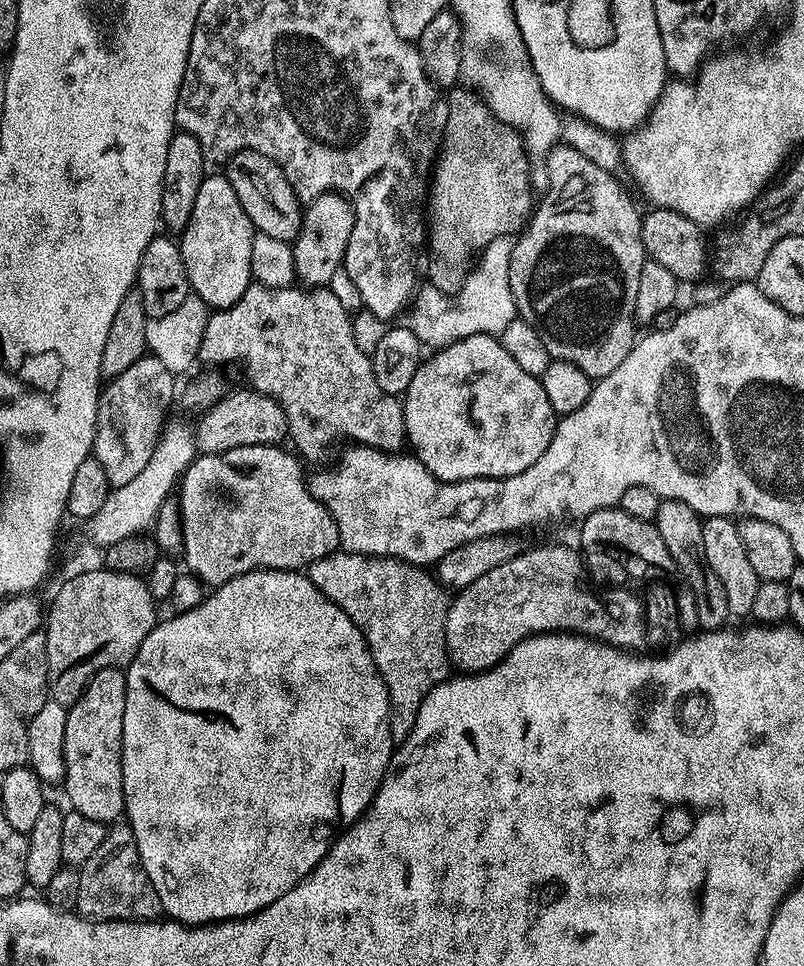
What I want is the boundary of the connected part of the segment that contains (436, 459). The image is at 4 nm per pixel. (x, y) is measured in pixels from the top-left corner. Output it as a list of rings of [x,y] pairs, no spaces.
[[[495,335],[467,337],[465,340],[454,342],[453,345],[433,351],[430,356],[432,357],[429,360],[427,357],[416,369],[408,391],[402,396],[404,434],[407,443],[410,448],[412,444],[411,451],[416,459],[424,463],[426,470],[430,470],[430,474],[434,474],[439,480],[449,482],[453,480],[501,480],[507,476],[522,474],[522,470],[534,466],[534,462],[538,462],[538,458],[542,458],[542,454],[550,446],[550,438],[556,429],[558,417],[550,406],[550,398],[546,398],[546,390],[541,386],[539,379],[526,374],[526,370],[522,370],[522,366],[518,366],[518,362],[514,362],[514,358],[510,358],[510,354],[506,354],[506,350],[500,345],[500,341]]]

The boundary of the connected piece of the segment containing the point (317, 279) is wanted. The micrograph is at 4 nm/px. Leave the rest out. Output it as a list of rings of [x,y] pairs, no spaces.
[[[327,192],[322,194],[317,200],[311,201],[307,205],[308,213],[304,216],[304,225],[300,228],[300,237],[292,244],[294,254],[295,279],[304,286],[328,286],[333,282],[336,272],[341,271],[346,254],[346,246],[350,242],[350,234],[356,225],[356,213],[352,210],[352,201],[346,196],[341,196],[339,192]]]

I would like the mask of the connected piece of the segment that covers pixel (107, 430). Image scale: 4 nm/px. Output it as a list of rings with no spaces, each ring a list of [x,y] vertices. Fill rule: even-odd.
[[[146,354],[103,385],[96,415],[94,455],[102,462],[112,488],[126,486],[150,462],[150,454],[154,454],[169,419],[168,407],[176,392],[176,380],[157,356]]]

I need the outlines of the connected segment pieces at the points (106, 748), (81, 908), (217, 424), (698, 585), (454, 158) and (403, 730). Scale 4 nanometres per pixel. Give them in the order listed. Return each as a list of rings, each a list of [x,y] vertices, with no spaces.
[[[103,668],[98,670],[90,678],[90,682],[82,690],[82,694],[68,708],[66,718],[66,736],[64,738],[64,757],[66,758],[66,770],[62,781],[62,789],[68,795],[71,811],[78,814],[86,814],[86,818],[94,818],[94,822],[102,822],[106,826],[119,821],[124,816],[124,779],[122,778],[122,714],[126,714],[126,678],[124,672],[118,668]]]
[[[116,822],[105,831],[102,846],[94,850],[94,855],[78,870],[78,902],[76,912],[89,920],[158,920],[161,919],[162,909],[158,890],[150,882],[146,870],[140,861],[138,846],[134,842],[134,830],[126,822]]]
[[[248,390],[245,396],[231,396],[225,394],[221,396],[218,403],[212,405],[207,412],[201,417],[201,424],[198,424],[196,447],[201,453],[209,452],[225,452],[226,450],[234,450],[238,446],[258,446],[259,444],[275,444],[281,443],[280,439],[288,436],[288,416],[273,396],[267,396],[255,390]]]
[[[661,499],[654,523],[658,534],[662,534],[662,542],[666,542],[666,550],[670,550],[670,558],[674,558],[676,572],[684,575],[683,583],[694,594],[698,606],[698,629],[715,632],[725,627],[732,611],[726,602],[726,590],[722,582],[718,582],[714,570],[710,570],[706,562],[706,550],[702,550],[702,517],[686,506],[686,502]]]
[[[468,86],[460,87],[453,87],[446,96],[446,130],[430,177],[430,199],[426,204],[430,213],[431,260],[426,276],[432,286],[450,296],[455,295],[468,279],[474,264],[472,259],[476,260],[478,254],[496,238],[515,237],[527,225],[534,211],[532,168],[528,165],[530,152],[523,135],[513,125],[503,124],[488,108],[488,103],[479,92]]]
[[[337,550],[326,558],[318,558],[318,562],[308,565],[306,575],[358,626],[364,635],[364,641],[372,655],[372,660],[388,687],[390,702],[390,734],[393,745],[399,746],[408,739],[410,730],[414,730],[414,722],[418,718],[418,710],[422,710],[422,702],[436,684],[449,679],[450,661],[446,648],[446,618],[448,617],[449,593],[435,575],[428,576],[423,567],[407,564],[405,560],[393,560],[382,556],[363,556],[357,552]]]

